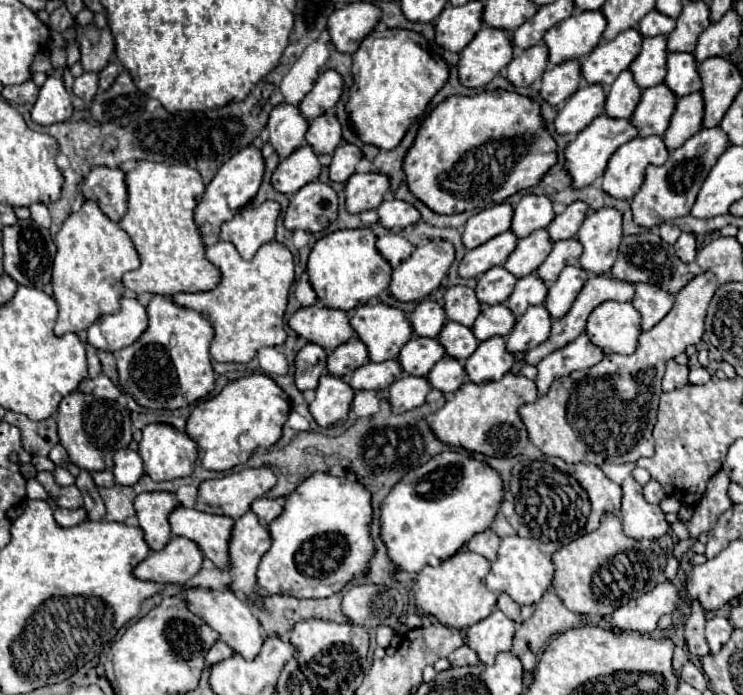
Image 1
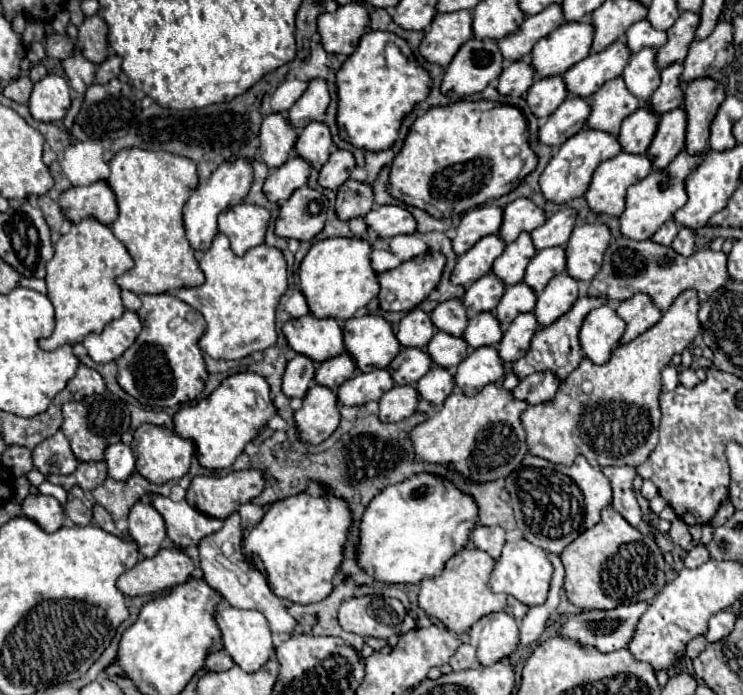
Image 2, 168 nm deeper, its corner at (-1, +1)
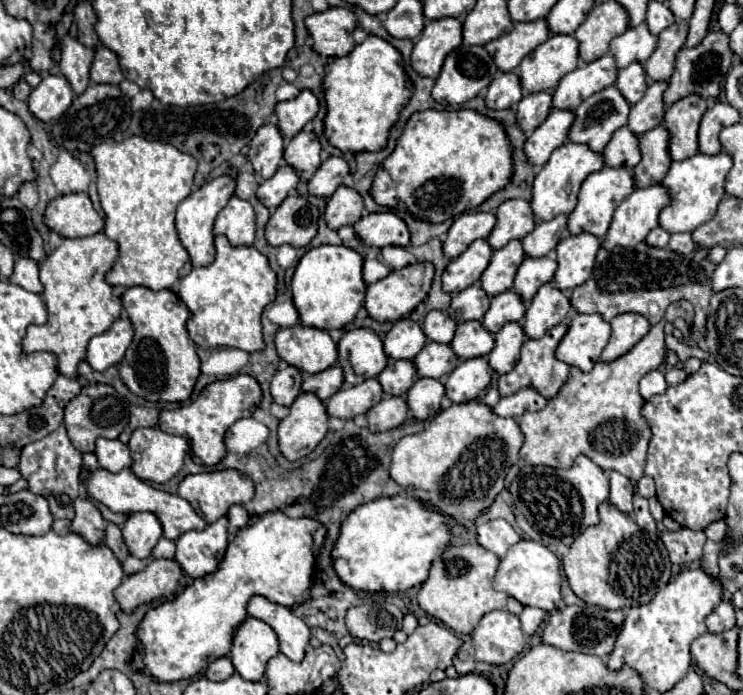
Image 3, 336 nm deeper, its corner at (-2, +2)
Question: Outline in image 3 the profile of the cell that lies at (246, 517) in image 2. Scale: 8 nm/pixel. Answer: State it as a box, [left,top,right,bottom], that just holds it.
[228,505,250,535]

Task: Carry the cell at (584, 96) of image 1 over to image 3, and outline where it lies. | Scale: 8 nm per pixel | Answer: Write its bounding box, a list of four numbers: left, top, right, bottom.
[524,109,574,165]

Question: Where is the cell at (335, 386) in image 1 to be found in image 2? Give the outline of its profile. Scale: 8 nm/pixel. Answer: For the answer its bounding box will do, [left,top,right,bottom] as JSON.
[293,384,341,444]

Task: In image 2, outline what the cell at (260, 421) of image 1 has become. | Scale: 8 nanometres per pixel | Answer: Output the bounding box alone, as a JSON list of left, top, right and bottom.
[173,372,275,470]

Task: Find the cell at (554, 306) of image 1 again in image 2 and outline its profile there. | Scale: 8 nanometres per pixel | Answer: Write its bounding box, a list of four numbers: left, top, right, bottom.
[533,274,577,326]

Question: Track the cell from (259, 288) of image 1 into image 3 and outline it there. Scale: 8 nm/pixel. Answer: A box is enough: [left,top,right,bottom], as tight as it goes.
[180,235,276,353]

